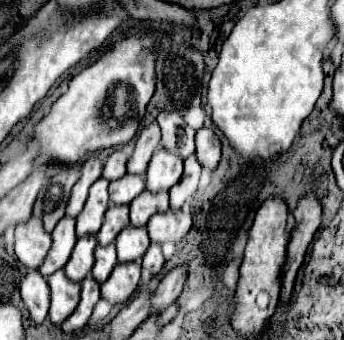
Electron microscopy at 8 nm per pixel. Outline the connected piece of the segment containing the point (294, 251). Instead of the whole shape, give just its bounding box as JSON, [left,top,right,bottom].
[280,194,322,302]

